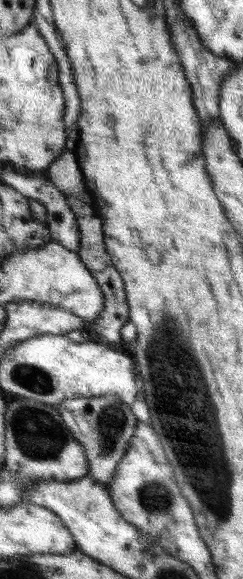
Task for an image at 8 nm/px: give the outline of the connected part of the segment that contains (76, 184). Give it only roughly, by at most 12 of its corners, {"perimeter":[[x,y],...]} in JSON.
{"perimeter":[[65,150],[44,172],[60,193],[79,195],[82,175]]}

